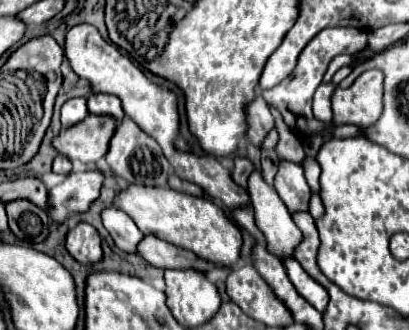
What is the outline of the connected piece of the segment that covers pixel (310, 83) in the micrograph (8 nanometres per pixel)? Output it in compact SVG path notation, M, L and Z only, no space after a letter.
M329 28L329 30L321 30L321 34L317 34L317 38L313 38L309 42L309 46L305 46L305 50L301 50L299 58L297 58L297 66L295 70L277 86L263 90L263 98L267 100L269 106L281 110L287 108L287 112L291 112L295 118L307 118L307 136L303 132L295 134L305 140L311 138L323 130L331 130L331 138L355 138L355 136L363 136L363 128L353 126L353 124L341 124L337 126L335 122L321 122L313 116L311 110L311 102L313 102L313 94L317 90L317 86L323 82L323 76L327 72L327 66L331 62L331 58L335 58L337 54L357 54L367 46L367 32L365 30L357 30L357 28Z

